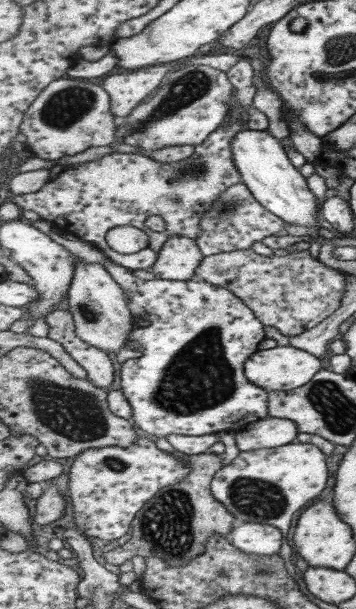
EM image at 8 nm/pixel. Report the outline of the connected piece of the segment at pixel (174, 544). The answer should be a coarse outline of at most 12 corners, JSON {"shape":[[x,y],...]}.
{"shape":[[192,455],[186,480],[163,488],[123,546],[99,555],[140,555],[175,567],[229,537],[238,522],[214,496],[222,455]]}

